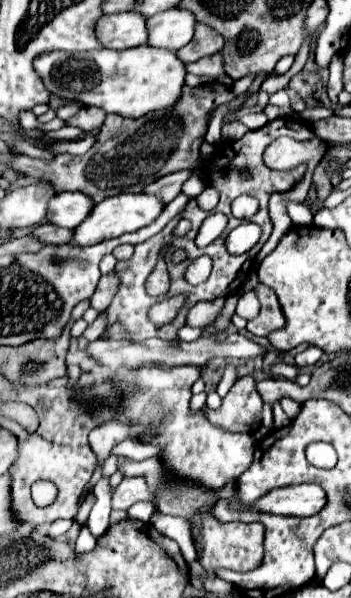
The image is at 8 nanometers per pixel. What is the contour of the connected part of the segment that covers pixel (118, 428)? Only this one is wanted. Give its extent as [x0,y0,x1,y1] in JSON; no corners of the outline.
[90,421,150,461]

